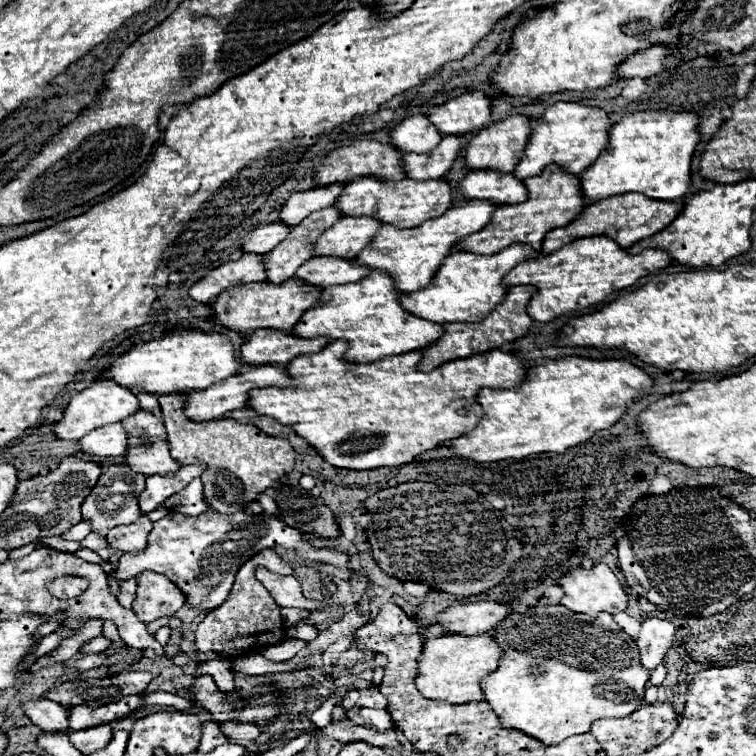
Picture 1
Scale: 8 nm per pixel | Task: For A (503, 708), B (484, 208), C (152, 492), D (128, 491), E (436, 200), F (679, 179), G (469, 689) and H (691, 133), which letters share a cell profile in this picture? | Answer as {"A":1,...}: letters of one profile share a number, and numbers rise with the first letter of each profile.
{"A":1,"B":2,"C":3,"D":4,"E":5,"F":6,"G":7,"H":6}

